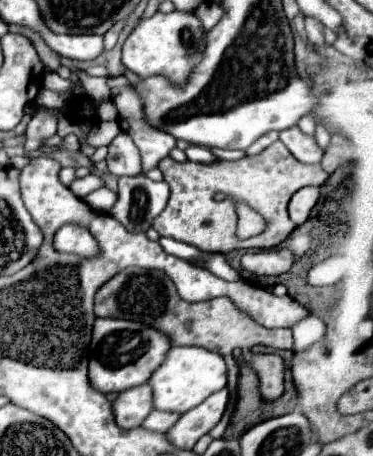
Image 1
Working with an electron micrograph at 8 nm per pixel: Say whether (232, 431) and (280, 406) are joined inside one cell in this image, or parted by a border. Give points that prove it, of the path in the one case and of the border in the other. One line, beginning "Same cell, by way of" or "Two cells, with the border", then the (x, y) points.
Same cell, by way of (255, 414)

